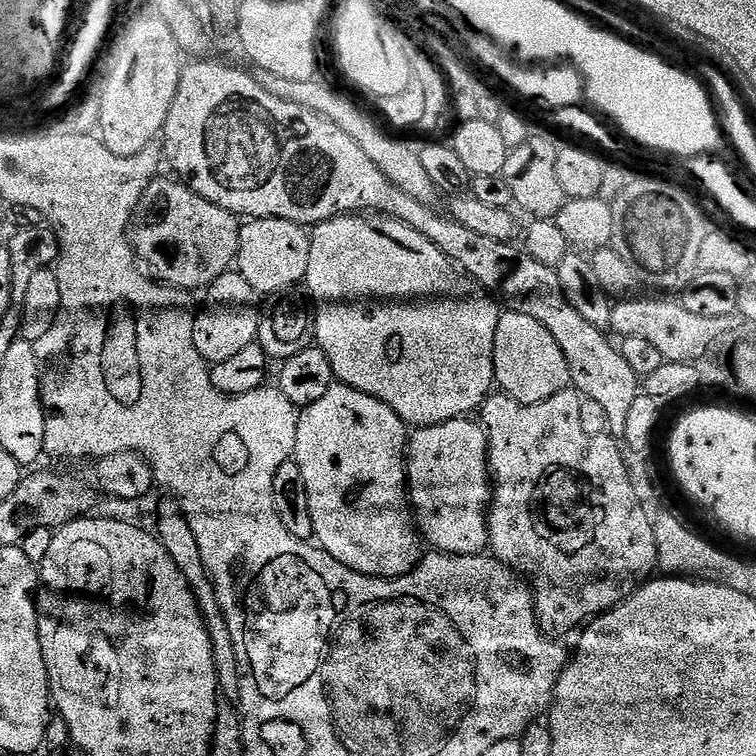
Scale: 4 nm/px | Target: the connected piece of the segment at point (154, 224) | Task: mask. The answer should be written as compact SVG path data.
M157 175L149 182L136 207L130 228L130 243L136 259L147 275L169 288L207 289L237 263L240 250L238 217L202 198L183 179L164 175Z

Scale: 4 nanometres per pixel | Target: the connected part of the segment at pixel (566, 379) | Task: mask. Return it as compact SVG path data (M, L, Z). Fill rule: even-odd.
M511 310L505 311L498 322L493 364L496 367L495 383L523 404L537 404L546 402L546 398L554 398L554 394L569 387L572 378L572 371L550 330L546 330L542 322Z

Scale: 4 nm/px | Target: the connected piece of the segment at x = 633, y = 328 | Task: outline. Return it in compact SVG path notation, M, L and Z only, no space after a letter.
M624 298L615 305L614 308L614 320L618 325L620 324L620 336L628 338L642 338L648 342L654 344L655 349L659 351L660 354L664 356L665 361L670 363L689 363L689 362L700 362L703 361L703 356L708 356L712 351L720 352L728 343L732 340L732 323L733 321L729 318L704 318L702 314L692 314L690 310L686 310L686 306L679 299L676 300L632 300L636 298Z

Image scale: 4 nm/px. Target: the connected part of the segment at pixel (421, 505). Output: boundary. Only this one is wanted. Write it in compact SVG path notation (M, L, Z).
M461 418L450 421L444 421L441 424L426 425L417 427L411 433L408 441L408 450L406 453L406 463L408 466L408 494L414 519L418 525L418 531L425 541L432 543L431 547L437 552L447 552L452 556L478 556L489 547L488 541L488 515L490 513L490 501L494 496L494 488L490 483L490 463L488 460L488 433L479 423L476 424L472 418Z

